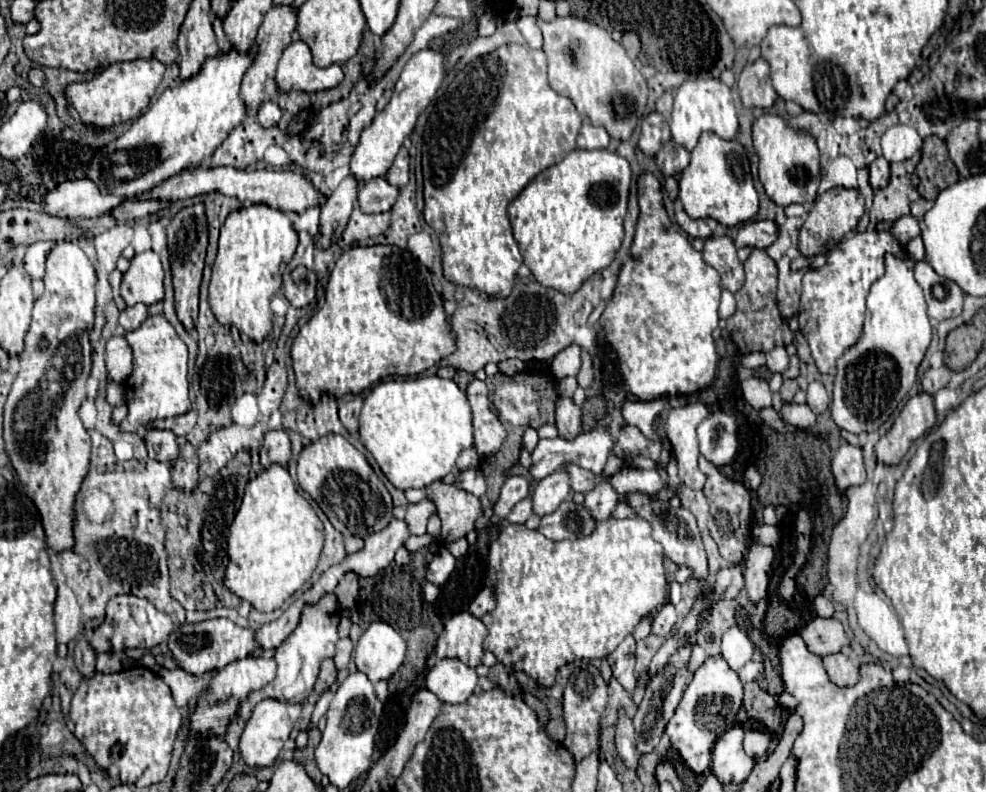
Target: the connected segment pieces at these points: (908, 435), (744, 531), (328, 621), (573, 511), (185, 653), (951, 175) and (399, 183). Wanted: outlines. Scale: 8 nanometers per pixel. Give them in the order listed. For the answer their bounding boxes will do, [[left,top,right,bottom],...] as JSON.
[[876,393,936,465],[700,457,752,563],[238,595,340,721],[538,501,596,541],[168,619,260,675],[922,137,958,191],[386,149,408,189]]

